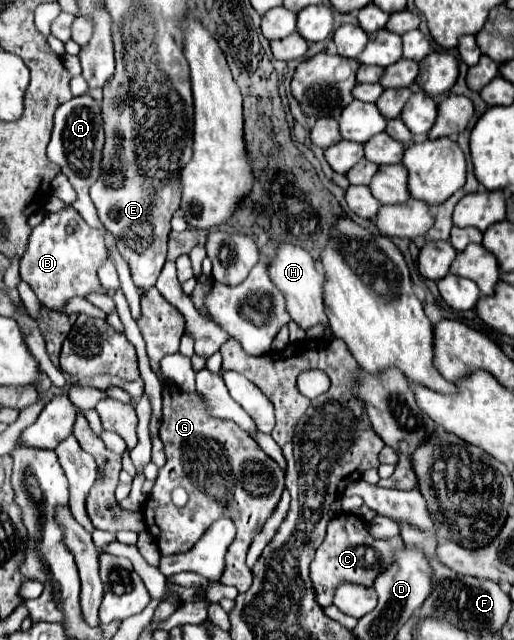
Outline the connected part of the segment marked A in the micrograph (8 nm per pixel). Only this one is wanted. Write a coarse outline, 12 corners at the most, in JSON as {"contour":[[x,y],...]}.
{"contour":[[77,96],[55,110],[47,156],[77,190],[73,206],[107,234],[89,198],[101,174],[99,104]]}

